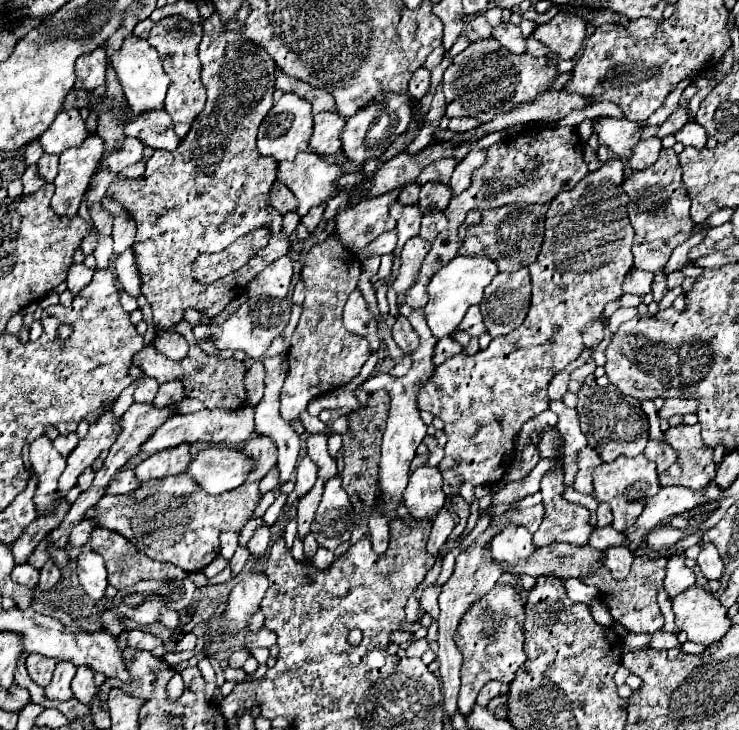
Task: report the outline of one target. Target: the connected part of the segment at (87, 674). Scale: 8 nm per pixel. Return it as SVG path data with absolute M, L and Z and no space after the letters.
M90 669L76 671L76 677L72 681L72 693L80 703L84 703L84 705L92 703L94 695L96 695L96 685L94 685L94 673Z

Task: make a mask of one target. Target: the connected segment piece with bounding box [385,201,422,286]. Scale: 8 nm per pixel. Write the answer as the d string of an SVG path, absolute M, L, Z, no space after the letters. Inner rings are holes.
M394 201L392 207L390 207L390 215L396 219L396 231L398 231L398 243L395 249L395 260L393 263L391 276L392 278L385 282L387 286L393 283L398 275L401 265L400 252L404 243L412 237L416 237L420 233L420 219L422 219L422 213L416 205L402 205L400 201Z

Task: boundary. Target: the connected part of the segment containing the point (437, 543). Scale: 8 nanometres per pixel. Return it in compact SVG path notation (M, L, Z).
M444 507L442 511L438 511L438 515L434 519L434 525L432 525L430 539L428 539L428 553L430 555L436 555L440 551L440 547L446 543L446 539L452 533L454 527L456 527L456 523L454 523L452 511L448 507Z

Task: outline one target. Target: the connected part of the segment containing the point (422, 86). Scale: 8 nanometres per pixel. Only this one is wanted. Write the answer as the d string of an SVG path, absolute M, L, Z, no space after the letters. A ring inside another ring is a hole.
M420 67L412 79L410 79L410 87L408 87L408 93L414 97L414 99L422 99L426 93L430 91L430 71L426 67Z

